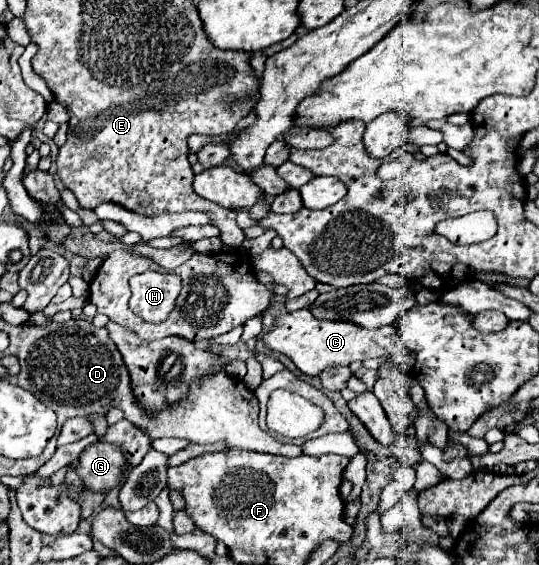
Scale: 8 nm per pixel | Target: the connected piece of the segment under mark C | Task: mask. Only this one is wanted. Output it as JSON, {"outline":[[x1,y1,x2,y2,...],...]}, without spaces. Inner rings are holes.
{"outline":[[308,309,280,315,272,331,268,331,264,339,268,349,288,355,306,375,320,375,320,371,330,365,350,365,352,361,364,361,368,357,388,357,402,373,411,371,415,363,414,355,411,355,398,339,396,327,384,325,376,329,366,329,352,321,318,319]]}

